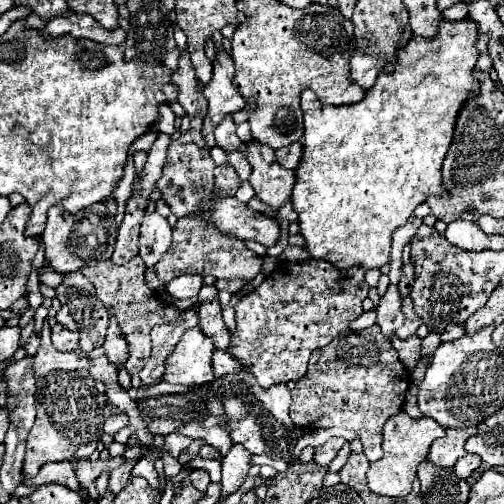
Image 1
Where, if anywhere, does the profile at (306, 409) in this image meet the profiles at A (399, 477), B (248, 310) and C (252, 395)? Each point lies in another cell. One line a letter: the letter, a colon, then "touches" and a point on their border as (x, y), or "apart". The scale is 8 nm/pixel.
A: touches (382, 436)
B: touches (317, 349)
C: touches (289, 410)

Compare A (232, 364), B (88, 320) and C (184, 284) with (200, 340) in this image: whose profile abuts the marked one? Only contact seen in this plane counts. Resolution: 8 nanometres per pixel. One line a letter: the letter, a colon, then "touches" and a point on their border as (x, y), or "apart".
A: touches (212, 364)
B: apart
C: apart

